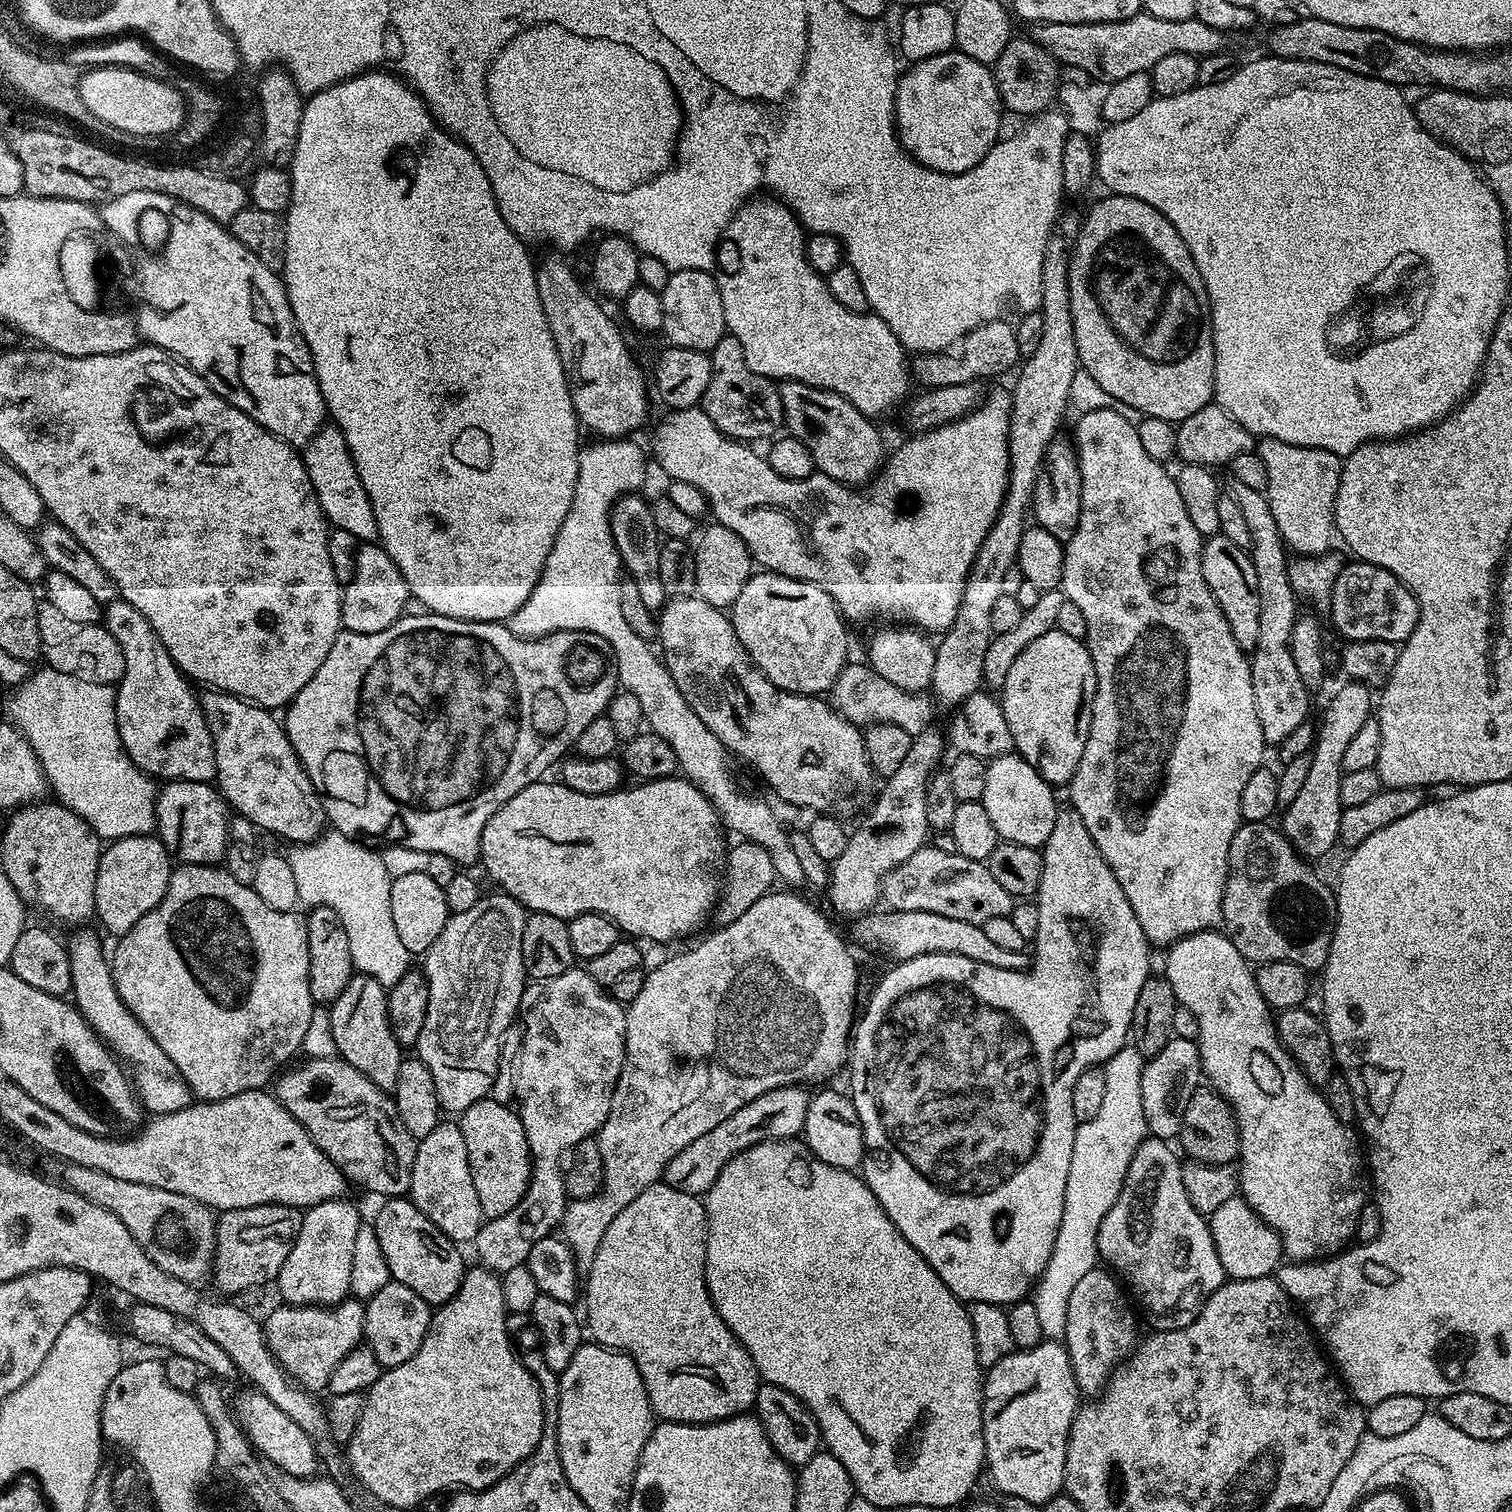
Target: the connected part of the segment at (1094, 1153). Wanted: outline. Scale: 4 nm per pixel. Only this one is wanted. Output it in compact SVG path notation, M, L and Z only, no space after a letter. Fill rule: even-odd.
M1134 1046L1117 1050L1104 1063L1106 1094L1098 1114L1085 1124L1076 1125L1074 1154L1070 1158L1070 1174L1066 1178L1062 1222L1054 1250L1046 1270L1034 1285L1030 1299L1038 1313L1042 1334L1049 1340L1063 1341L1066 1334L1066 1314L1070 1311L1070 1294L1079 1280L1098 1267L1098 1230L1102 1218L1114 1206L1124 1185L1130 1162L1138 1146L1149 1135L1142 1110L1142 1070L1146 1057Z

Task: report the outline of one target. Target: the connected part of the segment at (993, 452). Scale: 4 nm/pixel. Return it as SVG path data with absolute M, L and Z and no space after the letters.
M1007 391L992 392L989 394L989 396L987 393L987 395L980 400L979 404L977 404L977 406L972 409L967 416L963 416L958 420L950 421L949 424L944 424L938 428L929 428L927 431L921 431L919 434L909 435L909 440L906 441L901 448L896 448L893 450L893 452L891 449L890 455L887 457L887 459L885 459L878 475L871 481L870 489L872 488L872 496L867 496L867 494L864 493L864 490L857 490L855 487L846 484L840 484L834 478L830 478L829 476L813 474L806 477L804 480L787 480L778 474L774 474L774 470L768 465L767 459L765 459L761 453L759 456L759 454L752 449L755 447L749 446L747 443L734 440L730 436L723 436L723 434L721 434L721 432L718 430L718 426L714 426L714 422L710 422L710 418L706 418L703 407L697 406L695 408L678 408L669 411L667 415L668 417L666 417L665 420L657 426L656 433L654 433L652 436L652 452L650 448L650 456L654 461L654 464L654 459L656 459L657 466L660 467L666 475L668 475L667 479L669 481L676 480L678 482L686 482L692 486L696 486L707 500L707 507L710 509L711 514L713 512L713 514L716 515L713 516L715 523L726 526L730 530L734 530L734 534L738 534L738 538L742 538L742 542L746 542L749 554L752 555L753 561L755 561L755 563L759 565L761 569L769 572L777 572L779 576L789 576L795 580L805 580L814 586L818 586L822 590L826 590L826 594L830 594L830 598L834 598L834 602L838 606L841 616L844 617L845 621L851 622L853 625L855 625L854 623L864 624L867 622L867 620L874 619L875 616L885 616L885 618L888 619L888 622L903 622L905 625L915 626L917 629L919 629L919 631L925 634L933 634L932 632L943 634L947 632L948 627L952 625L954 618L958 614L958 606L962 602L962 590L966 590L966 578L970 574L970 566L974 562L974 558L978 554L978 550L982 546L982 542L986 538L986 534L990 534L990 526L994 526L994 522L1000 513L1000 508L1002 505L1004 505L1004 496L1008 493L1008 421L1012 417L1012 398Z

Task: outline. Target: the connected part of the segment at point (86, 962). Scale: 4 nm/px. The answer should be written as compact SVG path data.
M88 930L73 931L76 933L73 934L72 941L69 939L66 944L68 957L70 958L70 970L72 971L72 990L70 996L74 1001L74 1006L84 1016L86 1023L95 1030L97 1036L130 1069L130 1079L140 1101L140 1107L145 1113L152 1116L165 1116L166 1114L174 1114L178 1110L188 1107L189 1104L193 1103L194 1097L192 1091L188 1088L188 1083L182 1078L178 1066L174 1066L174 1062L170 1062L170 1058L166 1058L166 1050L162 1050L162 1046L158 1046L158 1042L154 1042L154 1038L150 1038L148 1031L133 1018L132 1012L122 1002L122 998L118 994L116 983L112 977L111 963L106 959L106 952L104 956L104 948L100 945L99 938L92 932L84 931Z

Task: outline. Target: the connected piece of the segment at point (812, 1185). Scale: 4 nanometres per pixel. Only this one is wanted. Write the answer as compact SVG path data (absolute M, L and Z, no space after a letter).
M803 1139L763 1140L726 1164L702 1203L708 1219L706 1286L716 1313L750 1354L761 1381L782 1386L782 1390L788 1390L807 1406L820 1427L823 1447L838 1458L842 1466L846 1466L855 1495L885 1510L894 1510L898 1506L934 1506L937 1510L944 1510L955 1504L963 1505L986 1464L984 1381L968 1310L965 1301L949 1290L946 1282L934 1274L930 1262L926 1262L926 1258L906 1242L898 1226L890 1222L886 1210L882 1210L878 1198L874 1198L864 1179L855 1171L826 1166L826 1162L819 1160Z

